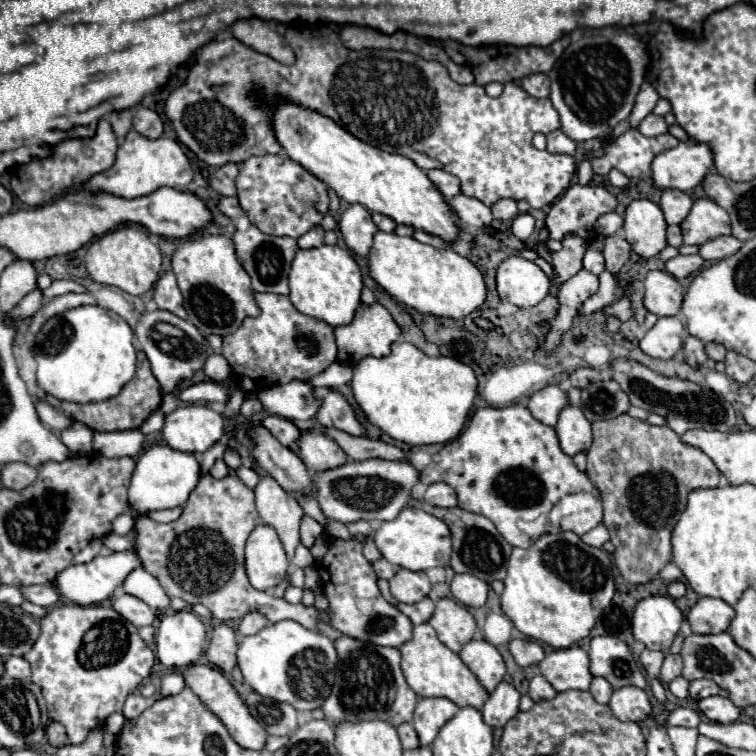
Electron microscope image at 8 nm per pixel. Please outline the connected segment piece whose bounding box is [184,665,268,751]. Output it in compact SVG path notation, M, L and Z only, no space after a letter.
M190 665L186 671L184 671L184 679L186 679L186 685L200 697L200 701L220 717L220 721L228 727L232 739L244 747L244 749L254 749L254 751L262 751L264 745L266 745L266 737L268 733L264 731L264 727L260 727L260 723L250 715L248 707L242 703L242 699L238 697L236 689L232 687L232 683L218 671L218 669L212 669L208 665Z

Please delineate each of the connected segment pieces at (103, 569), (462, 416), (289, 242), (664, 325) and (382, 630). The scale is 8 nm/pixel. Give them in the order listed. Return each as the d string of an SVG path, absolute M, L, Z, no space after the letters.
M132 549L116 551L116 553L110 553L110 555L100 555L100 561L92 559L90 563L84 563L84 565L70 565L64 571L60 571L52 583L54 583L54 587L58 589L60 595L64 595L68 601L72 601L76 605L102 603L104 599L108 599L114 593L116 587L122 585L126 575L140 565L142 563Z
M394 343L388 357L368 357L354 365L352 389L366 417L392 439L430 445L446 443L462 431L478 395L478 379L470 365L454 357L428 357L412 343Z
M250 227L246 231L236 231L234 233L234 243L236 243L236 255L246 269L246 273L252 279L252 289L258 293L278 293L278 295L288 295L288 273L290 273L290 263L298 251L296 239L292 237L272 237L262 233L258 227Z
M660 317L658 323L640 341L640 349L650 357L672 359L682 351L682 333L682 317Z
M330 541L326 557L316 563L316 569L322 579L324 595L330 601L330 613L332 613L332 627L340 633L384 645L384 647L400 647L406 641L412 639L412 621L400 613L394 605L390 605L386 599L382 599L380 589L376 585L376 575L372 571L372 565L362 555L362 543L360 541Z

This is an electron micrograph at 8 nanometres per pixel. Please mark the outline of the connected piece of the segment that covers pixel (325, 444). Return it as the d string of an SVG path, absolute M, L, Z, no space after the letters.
M316 431L302 433L302 437L300 437L300 459L304 461L304 465L312 473L336 469L348 461L346 453L338 447L338 443L334 439L326 437L324 433L316 433Z

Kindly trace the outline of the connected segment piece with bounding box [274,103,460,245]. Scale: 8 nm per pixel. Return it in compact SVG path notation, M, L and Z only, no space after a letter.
M276 103L274 131L288 157L332 187L340 199L360 203L368 211L394 219L398 225L410 225L416 231L436 235L450 245L458 241L460 221L454 209L428 175L408 157L372 147L336 127L332 119L324 119L316 111L304 111L304 107L296 107L294 103Z

